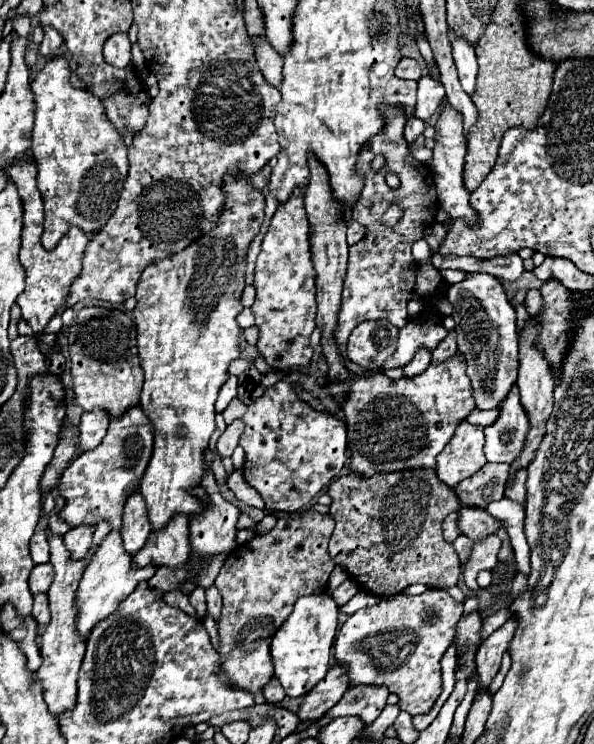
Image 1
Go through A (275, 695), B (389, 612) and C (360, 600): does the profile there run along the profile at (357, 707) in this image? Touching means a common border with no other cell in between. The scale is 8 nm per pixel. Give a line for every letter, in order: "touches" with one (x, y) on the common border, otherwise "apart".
A: apart
B: touches (372, 685)
C: apart

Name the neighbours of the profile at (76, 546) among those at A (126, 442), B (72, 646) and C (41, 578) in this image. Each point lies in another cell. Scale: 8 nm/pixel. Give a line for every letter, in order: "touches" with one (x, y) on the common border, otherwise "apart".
A: touches (83, 523)
B: touches (69, 550)
C: apart

